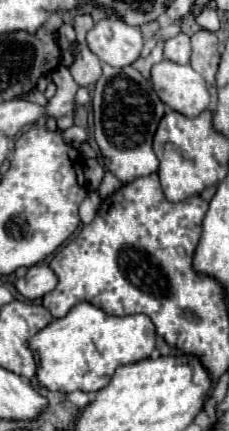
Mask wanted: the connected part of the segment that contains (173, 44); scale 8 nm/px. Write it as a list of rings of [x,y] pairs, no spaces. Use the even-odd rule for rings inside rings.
[[[179,33],[175,37],[171,37],[169,41],[165,41],[165,59],[173,61],[173,63],[189,63],[189,55],[191,55],[191,43],[189,37],[185,33]]]

